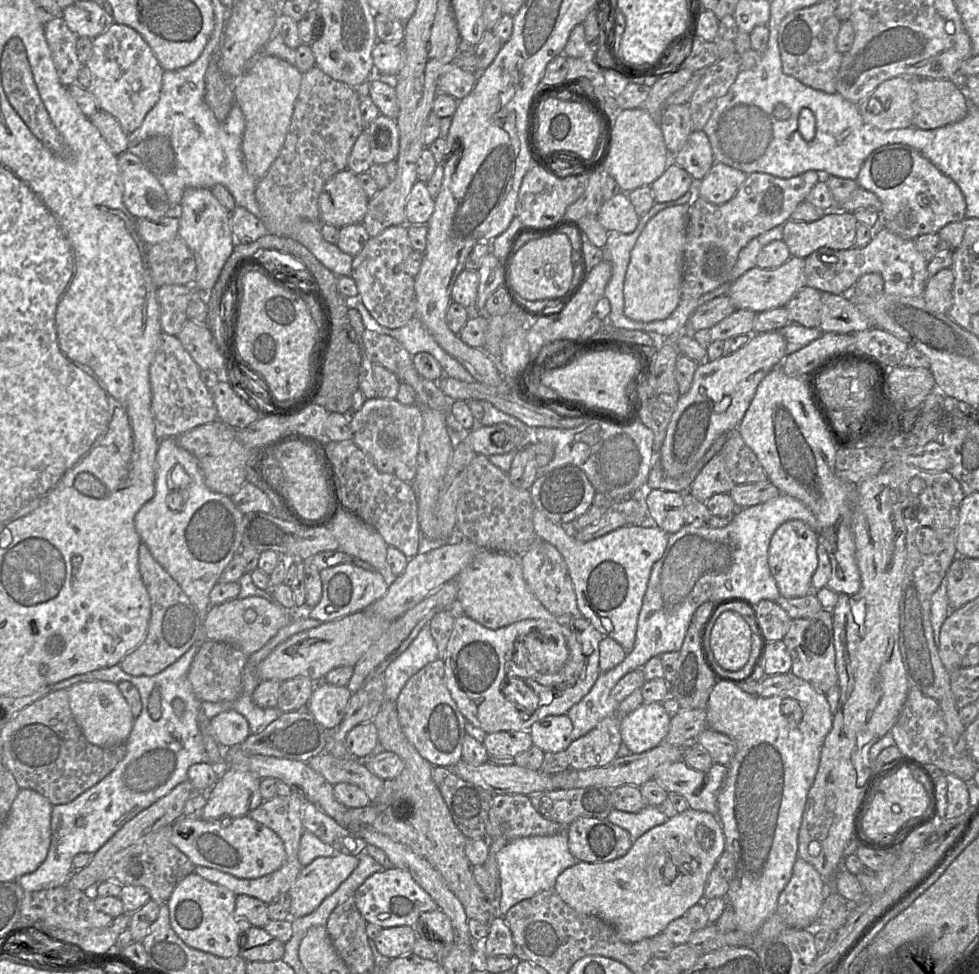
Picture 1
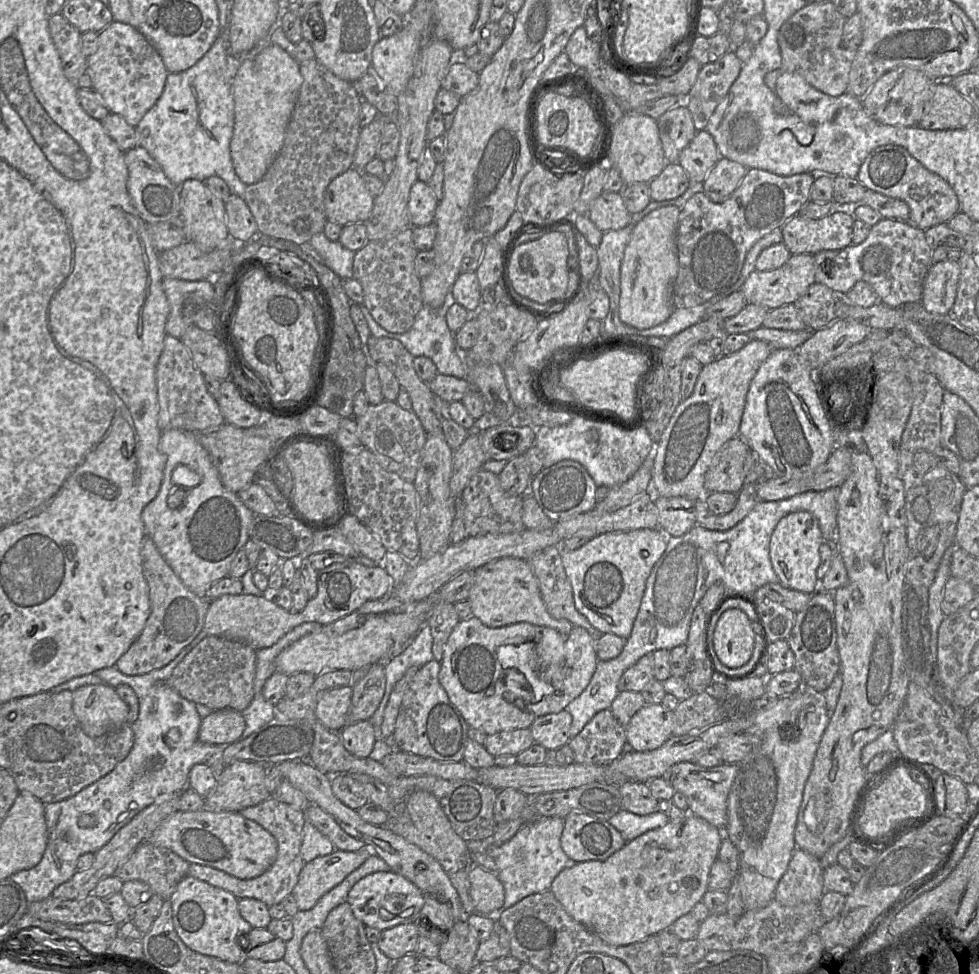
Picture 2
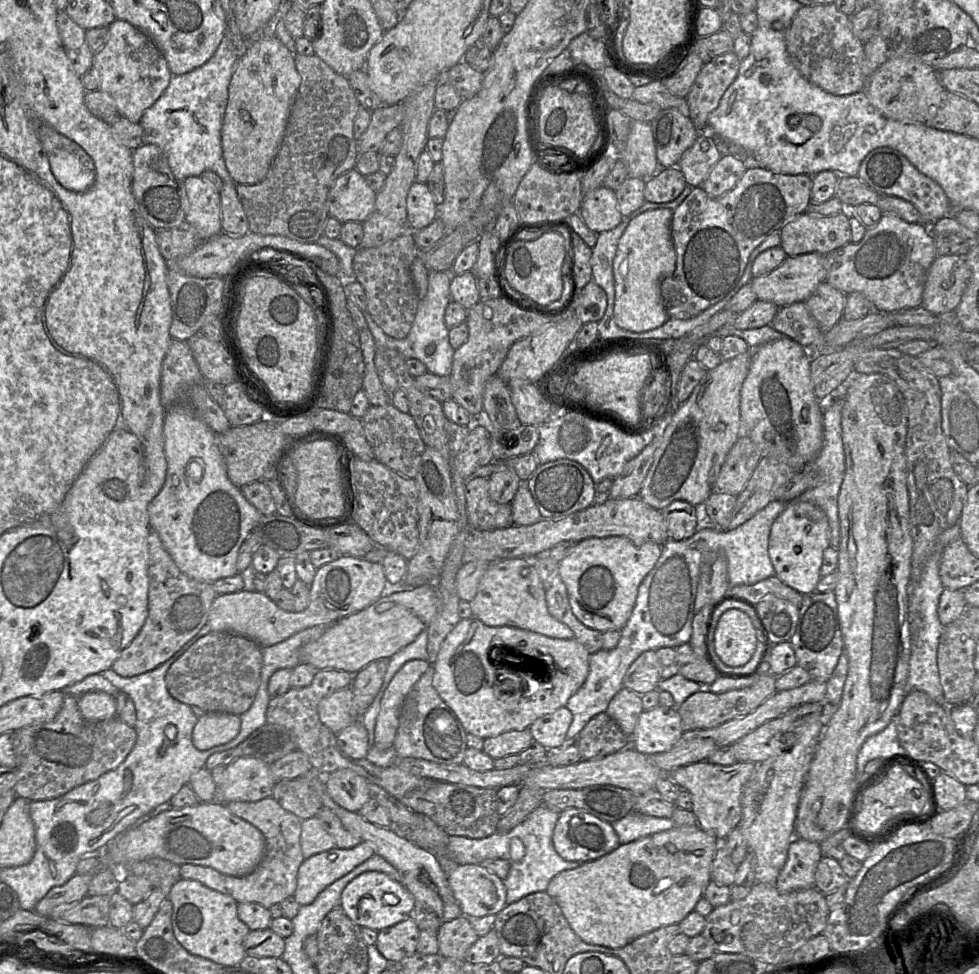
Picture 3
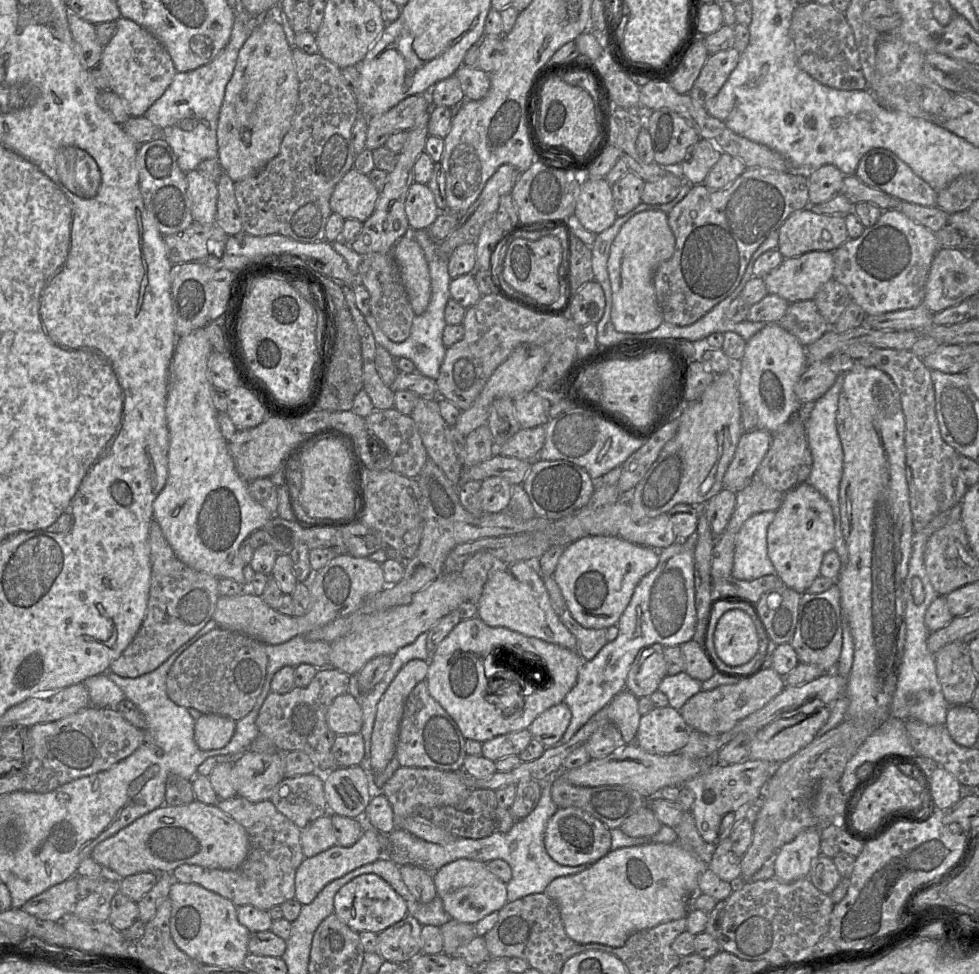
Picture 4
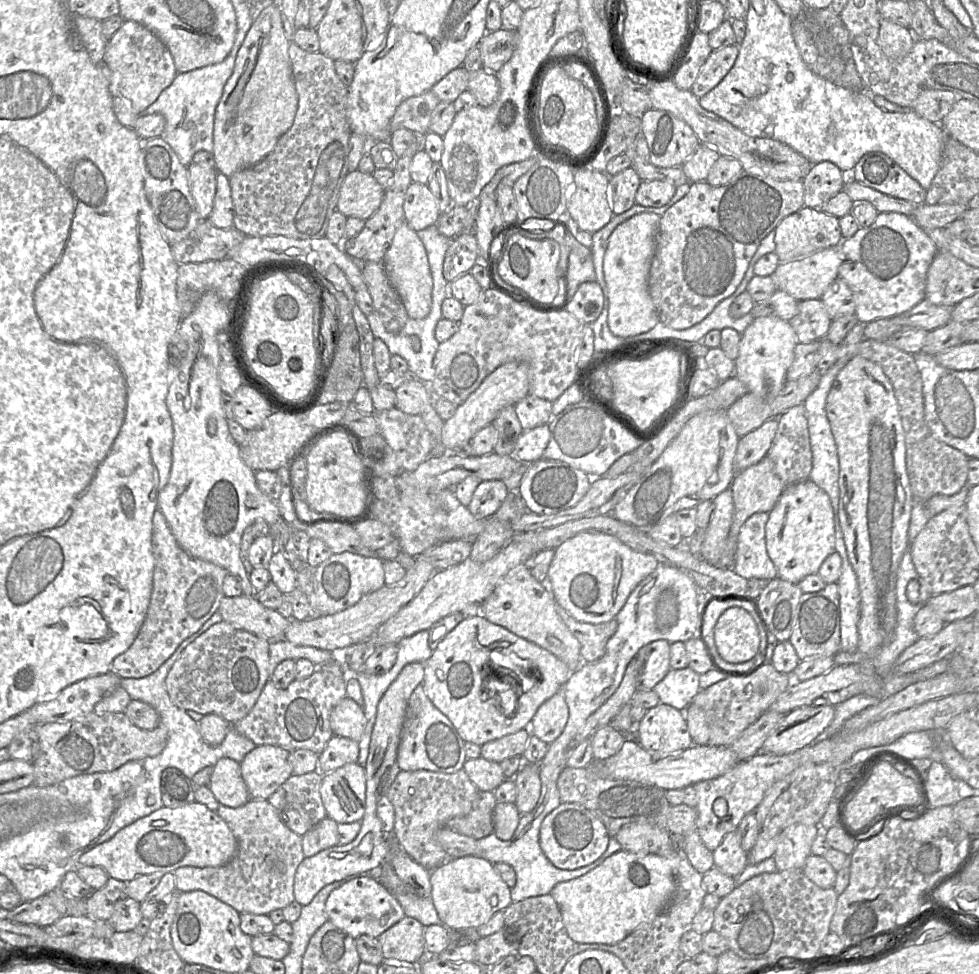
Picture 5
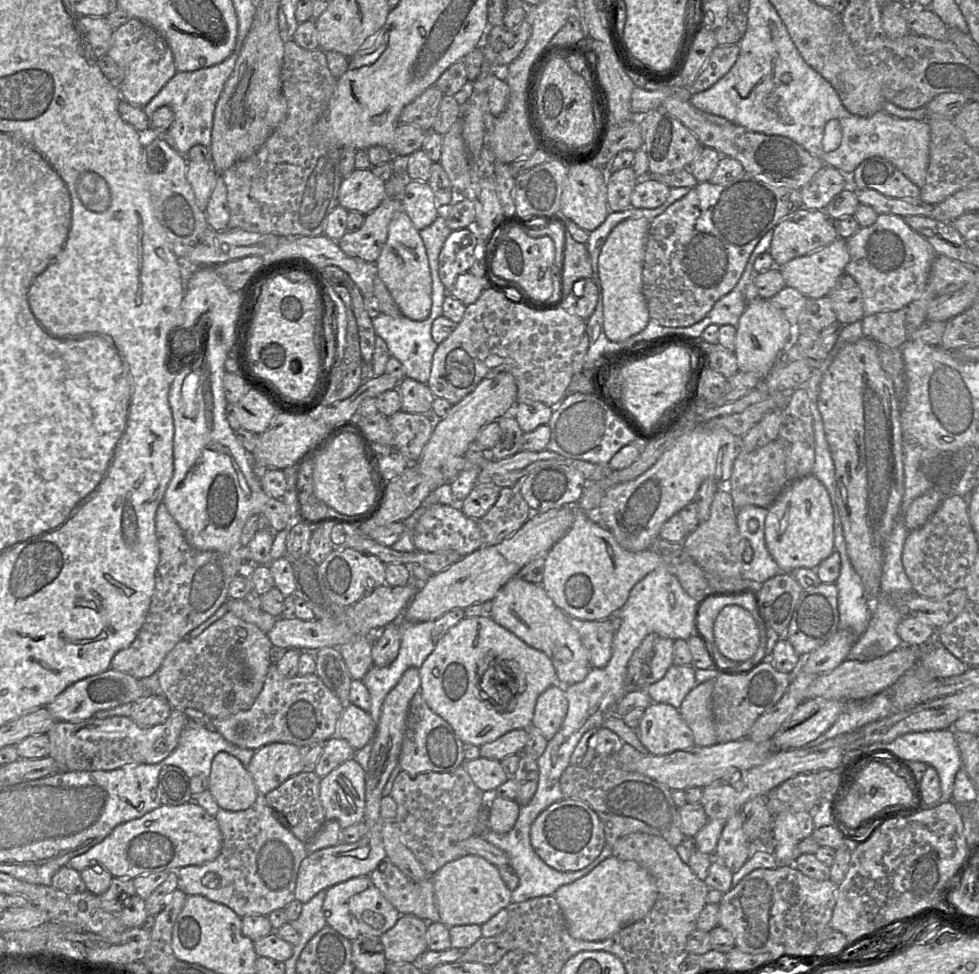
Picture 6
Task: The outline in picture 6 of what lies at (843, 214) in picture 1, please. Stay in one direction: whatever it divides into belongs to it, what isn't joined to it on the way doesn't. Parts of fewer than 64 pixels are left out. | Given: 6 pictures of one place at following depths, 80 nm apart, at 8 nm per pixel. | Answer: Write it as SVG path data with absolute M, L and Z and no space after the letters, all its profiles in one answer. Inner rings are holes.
M801 207L782 219L774 228L769 253L774 267L781 267L788 261L819 250L839 238L836 229L836 220L828 215L825 210L808 209Z

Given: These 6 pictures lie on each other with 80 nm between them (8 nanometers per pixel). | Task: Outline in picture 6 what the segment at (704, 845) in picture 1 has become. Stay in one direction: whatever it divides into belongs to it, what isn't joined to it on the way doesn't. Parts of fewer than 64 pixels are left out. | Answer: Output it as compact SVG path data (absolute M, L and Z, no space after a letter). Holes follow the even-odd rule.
M610 856L584 877L559 887L553 896L573 938L602 941L646 917L656 901L657 888L648 871L638 863Z

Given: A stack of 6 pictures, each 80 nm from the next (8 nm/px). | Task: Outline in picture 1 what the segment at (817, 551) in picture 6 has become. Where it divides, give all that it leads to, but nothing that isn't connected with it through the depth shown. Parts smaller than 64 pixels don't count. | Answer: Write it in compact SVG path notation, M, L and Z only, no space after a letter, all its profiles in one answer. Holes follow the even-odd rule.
M789 520L774 532L768 549L768 565L780 596L797 598L812 592L811 579L818 566L818 545L817 532L801 520Z

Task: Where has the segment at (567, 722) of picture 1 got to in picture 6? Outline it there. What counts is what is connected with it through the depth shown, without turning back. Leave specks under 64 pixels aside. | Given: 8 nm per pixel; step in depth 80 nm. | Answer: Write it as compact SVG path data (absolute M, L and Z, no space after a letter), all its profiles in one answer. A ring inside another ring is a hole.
M559 683L554 684L537 699L532 727L549 741L560 729L567 711L565 687Z

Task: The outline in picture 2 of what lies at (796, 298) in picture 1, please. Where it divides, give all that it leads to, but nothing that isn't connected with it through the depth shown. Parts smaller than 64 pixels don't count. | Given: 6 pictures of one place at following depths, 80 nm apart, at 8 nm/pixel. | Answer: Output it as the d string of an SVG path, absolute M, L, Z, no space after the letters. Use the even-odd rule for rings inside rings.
M815 282L808 288L807 292L793 304L796 306L807 329L817 331L836 321L835 304L838 300L840 301L840 295L846 294L836 292L824 284Z

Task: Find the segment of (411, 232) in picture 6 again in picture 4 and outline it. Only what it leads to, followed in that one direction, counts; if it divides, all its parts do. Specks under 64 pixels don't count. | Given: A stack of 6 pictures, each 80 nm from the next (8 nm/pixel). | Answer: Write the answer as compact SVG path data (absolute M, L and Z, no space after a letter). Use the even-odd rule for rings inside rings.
M409 234L400 238L392 249L402 283L415 315L425 312L431 297L429 266L423 249Z

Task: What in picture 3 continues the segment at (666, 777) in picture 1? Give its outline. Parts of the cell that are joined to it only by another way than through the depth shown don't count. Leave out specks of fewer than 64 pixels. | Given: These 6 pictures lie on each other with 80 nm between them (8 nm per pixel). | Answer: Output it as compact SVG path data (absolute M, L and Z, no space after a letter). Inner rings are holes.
M701 761L666 773L669 779L690 793L693 804L691 811L697 818L698 826L722 841L738 826L742 818L742 789L754 770L755 764L752 762L736 762L730 766L722 766Z

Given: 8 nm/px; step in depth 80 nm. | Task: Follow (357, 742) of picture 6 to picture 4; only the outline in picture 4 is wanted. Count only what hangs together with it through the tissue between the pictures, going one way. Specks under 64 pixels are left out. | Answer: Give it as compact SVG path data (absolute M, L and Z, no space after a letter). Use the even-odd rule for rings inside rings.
M348 692L339 695L328 708L327 722L336 735L360 733L363 724L360 703Z

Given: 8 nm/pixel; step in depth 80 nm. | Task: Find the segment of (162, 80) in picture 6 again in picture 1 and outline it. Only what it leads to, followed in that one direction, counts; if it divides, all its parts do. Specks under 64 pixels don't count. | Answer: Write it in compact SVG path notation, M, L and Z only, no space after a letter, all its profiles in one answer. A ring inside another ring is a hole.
M113 22L104 33L93 39L85 65L91 72L88 90L99 110L116 118L127 134L139 128L160 98L164 72L145 39L133 28Z

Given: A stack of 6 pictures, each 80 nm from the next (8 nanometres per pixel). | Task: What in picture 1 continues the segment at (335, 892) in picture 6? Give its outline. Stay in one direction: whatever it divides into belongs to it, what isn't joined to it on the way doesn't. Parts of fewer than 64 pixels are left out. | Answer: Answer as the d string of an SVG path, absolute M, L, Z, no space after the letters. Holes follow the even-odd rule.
M391 867L369 876L355 891L357 909L367 923L381 928L414 926L419 916L438 908L431 896L416 883L411 874L401 868Z

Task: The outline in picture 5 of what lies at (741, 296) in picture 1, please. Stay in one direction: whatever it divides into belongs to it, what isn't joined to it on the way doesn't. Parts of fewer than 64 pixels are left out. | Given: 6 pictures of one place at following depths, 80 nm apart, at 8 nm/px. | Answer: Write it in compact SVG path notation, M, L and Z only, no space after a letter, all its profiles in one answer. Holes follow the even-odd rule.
M839 246L816 251L804 258L779 263L770 275L776 290L788 293L797 301L807 299L821 299L827 287L838 277L838 268L842 263Z

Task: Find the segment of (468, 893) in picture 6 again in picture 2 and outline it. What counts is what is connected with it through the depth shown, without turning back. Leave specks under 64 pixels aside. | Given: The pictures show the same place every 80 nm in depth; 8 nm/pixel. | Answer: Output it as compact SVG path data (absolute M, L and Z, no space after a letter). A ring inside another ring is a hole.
M474 865L470 870L469 880L474 911L483 915L497 915L504 902L504 887L498 876L479 865Z

